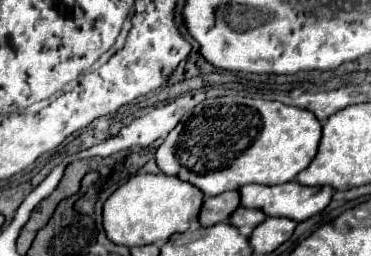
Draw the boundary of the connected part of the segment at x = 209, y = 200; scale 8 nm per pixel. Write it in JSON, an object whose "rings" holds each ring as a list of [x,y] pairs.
{"rings":[[[230,191],[230,193],[220,193],[216,197],[206,197],[198,215],[200,227],[210,227],[216,223],[226,223],[230,213],[240,205],[240,193]]]}

